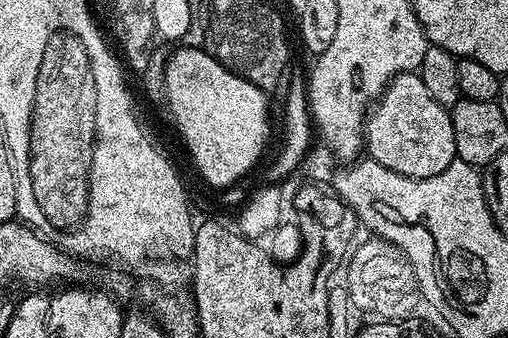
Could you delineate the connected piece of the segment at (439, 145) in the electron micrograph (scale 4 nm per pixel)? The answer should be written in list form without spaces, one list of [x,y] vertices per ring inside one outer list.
[[[419,73],[397,74],[388,83],[383,94],[376,99],[364,123],[364,145],[369,159],[407,178],[425,178],[438,176],[438,172],[446,172],[451,162],[457,161],[454,144],[454,124],[449,107],[438,104],[426,84],[422,84]]]

